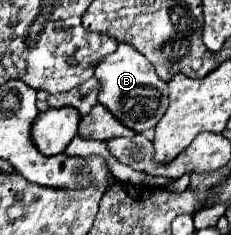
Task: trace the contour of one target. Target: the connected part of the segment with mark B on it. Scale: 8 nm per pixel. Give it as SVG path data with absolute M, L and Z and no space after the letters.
M118 43L116 51L96 65L94 77L100 79L98 103L136 133L154 127L168 107L168 85L156 75L152 63L128 43Z

